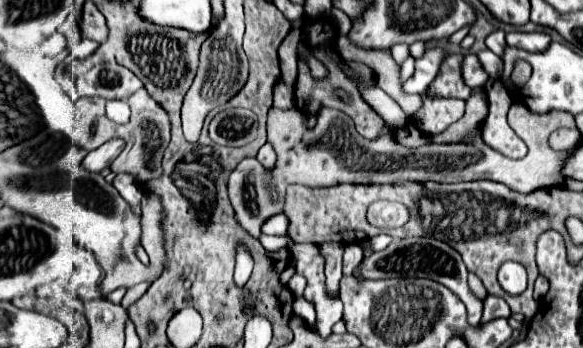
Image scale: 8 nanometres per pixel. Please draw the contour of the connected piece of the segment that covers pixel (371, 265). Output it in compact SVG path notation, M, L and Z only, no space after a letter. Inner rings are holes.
M412 237L412 239L394 239L384 251L372 253L368 259L362 259L360 265L356 267L360 277L364 279L390 279L390 277L428 277L444 287L448 287L452 293L456 293L466 309L468 309L468 323L474 327L480 323L482 317L482 301L476 299L466 283L468 271L464 261L460 259L458 251L452 249L448 243L438 241L434 237Z

